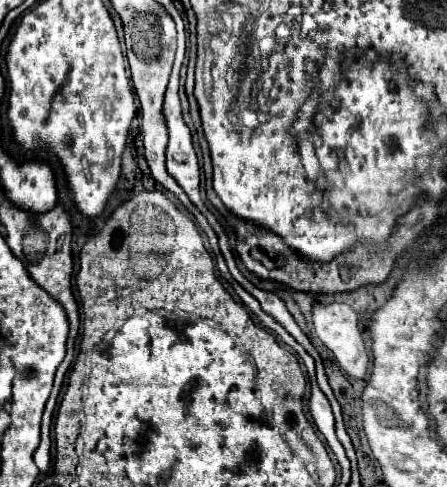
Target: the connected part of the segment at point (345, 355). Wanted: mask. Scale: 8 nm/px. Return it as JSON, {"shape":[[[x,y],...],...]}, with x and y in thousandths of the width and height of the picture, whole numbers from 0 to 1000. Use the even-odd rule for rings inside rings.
{"shape":[[[711,624],[702,628],[702,674],[707,674],[707,690],[720,698],[720,706],[743,719],[756,752],[765,756],[765,764],[787,776],[787,780],[814,780],[823,768],[823,723],[810,698],[810,682],[801,674],[801,649],[796,641],[779,628],[779,624]]]}

